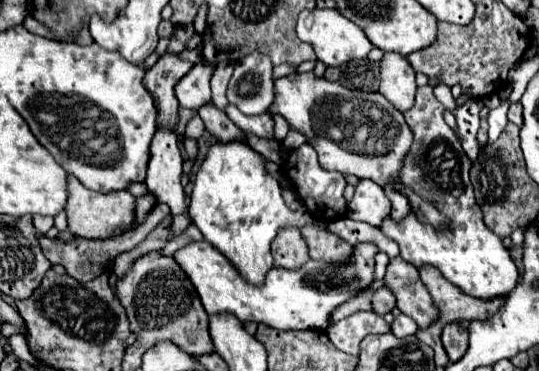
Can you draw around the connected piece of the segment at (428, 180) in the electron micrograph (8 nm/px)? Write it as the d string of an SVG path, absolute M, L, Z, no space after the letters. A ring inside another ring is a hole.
M425 85L417 89L415 105L403 113L413 133L413 145L401 167L401 183L417 191L417 195L425 197L427 201L433 201L435 207L447 217L447 223L433 227L419 221L415 211L411 211L403 223L395 223L391 217L383 219L383 227L379 229L385 237L399 245L405 261L413 263L415 267L421 267L423 263L439 267L443 277L467 295L479 299L507 295L517 285L519 271L501 239L483 223L479 205L475 213L475 195L469 179L471 161L455 131L443 121L443 111L445 107L435 99L433 87Z

